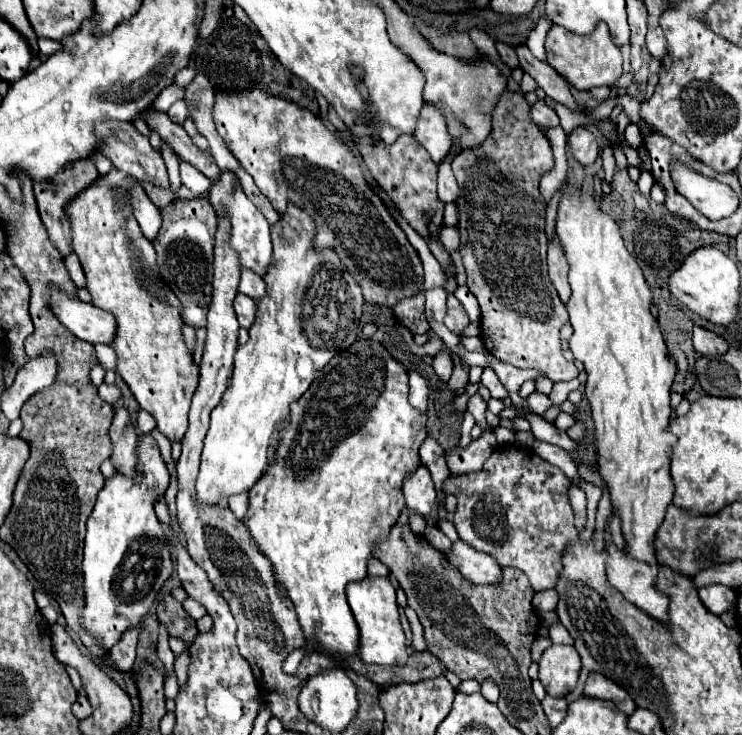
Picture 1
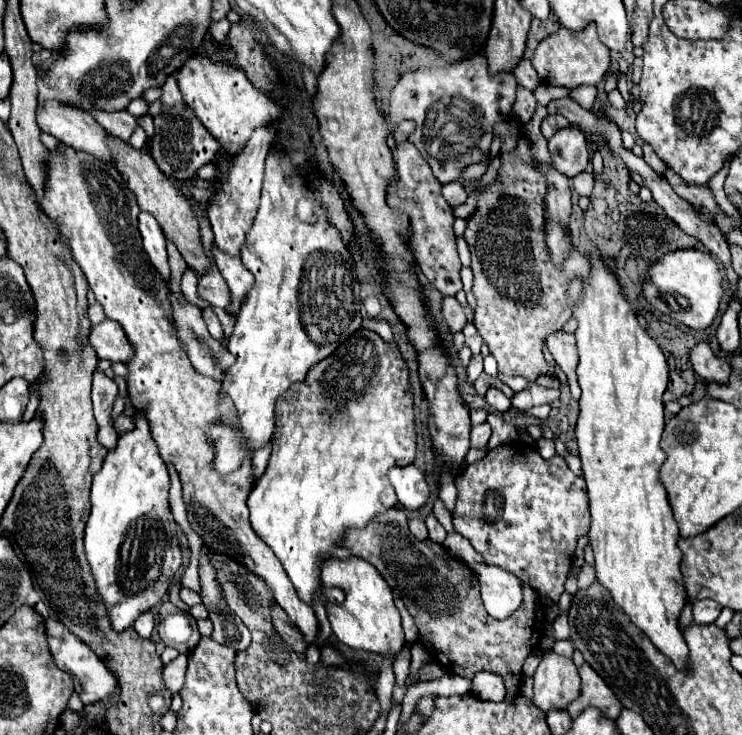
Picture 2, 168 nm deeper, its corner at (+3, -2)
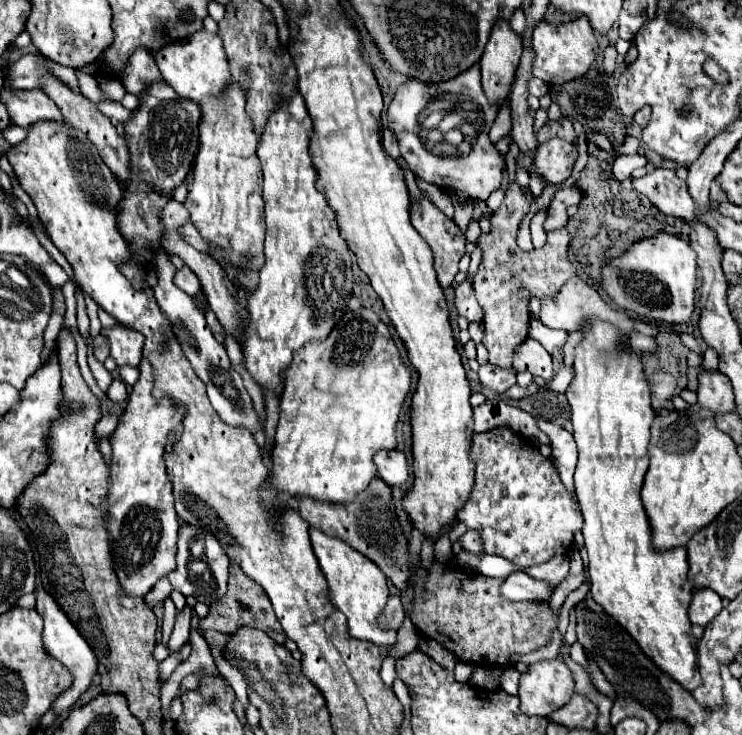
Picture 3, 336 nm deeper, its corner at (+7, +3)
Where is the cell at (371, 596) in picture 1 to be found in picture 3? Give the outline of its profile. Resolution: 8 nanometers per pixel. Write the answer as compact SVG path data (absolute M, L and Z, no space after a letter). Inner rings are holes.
M311 527L309 531L311 531L313 551L315 551L319 565L325 573L325 579L329 583L329 597L331 597L333 605L341 613L345 613L347 623L349 623L349 633L357 639L367 639L377 645L385 645L385 647L395 645L397 633L385 631L377 625L377 617L389 599L389 587L387 587L387 579L385 579L383 571L373 561L365 559L365 555L361 555L359 551L349 547L345 541L331 539L323 531L317 531L315 527Z

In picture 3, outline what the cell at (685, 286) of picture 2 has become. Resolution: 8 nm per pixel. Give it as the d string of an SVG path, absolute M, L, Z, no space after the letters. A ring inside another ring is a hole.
M655 235L653 239L643 239L641 243L633 243L625 255L611 259L605 263L601 271L601 287L603 291L623 309L637 313L643 319L657 321L657 323L685 323L695 305L695 289L697 289L697 253L675 235Z

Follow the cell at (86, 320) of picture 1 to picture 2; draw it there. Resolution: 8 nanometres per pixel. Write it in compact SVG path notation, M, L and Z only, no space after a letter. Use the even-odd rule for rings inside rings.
M109 318L91 328L89 344L95 348L99 358L107 358L111 362L127 362L129 356L133 356L131 344L129 340L125 340L123 328Z

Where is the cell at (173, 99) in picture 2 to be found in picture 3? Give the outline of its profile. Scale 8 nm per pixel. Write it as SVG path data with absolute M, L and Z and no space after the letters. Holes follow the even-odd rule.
M135 51L133 59L129 59L129 67L125 67L125 79L119 79L127 93L139 95L143 89L149 87L149 83L159 81L161 73L155 65L153 55L149 51Z

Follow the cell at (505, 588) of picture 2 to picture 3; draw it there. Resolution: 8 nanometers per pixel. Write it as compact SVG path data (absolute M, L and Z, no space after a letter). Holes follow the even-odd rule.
M511 573L501 585L501 597L507 601L549 601L553 585L533 579L525 573Z

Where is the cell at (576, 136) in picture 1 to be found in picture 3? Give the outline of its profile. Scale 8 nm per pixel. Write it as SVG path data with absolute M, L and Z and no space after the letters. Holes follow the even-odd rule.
M551 139L539 145L535 155L535 173L545 185L557 185L571 177L573 163L577 159L577 147L563 139Z

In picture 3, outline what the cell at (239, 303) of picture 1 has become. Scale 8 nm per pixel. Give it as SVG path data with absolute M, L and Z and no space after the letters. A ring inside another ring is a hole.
M183 267L181 271L177 269L177 275L173 277L173 283L177 283L177 287L181 287L191 297L201 293L201 283L197 281L197 275L193 275L193 271L189 267Z

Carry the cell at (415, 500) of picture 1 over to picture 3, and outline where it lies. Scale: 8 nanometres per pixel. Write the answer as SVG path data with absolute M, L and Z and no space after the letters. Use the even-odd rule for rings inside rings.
M393 449L393 451L377 451L377 455L373 455L373 463L377 465L379 477L389 487L401 485L409 477L405 455L399 449Z

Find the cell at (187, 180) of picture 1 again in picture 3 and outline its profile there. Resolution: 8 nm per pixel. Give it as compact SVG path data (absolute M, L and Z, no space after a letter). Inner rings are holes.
M99 101L97 103L97 109L107 115L109 119L117 119L119 123L125 123L129 119L129 109L125 109L121 103L115 103L115 101Z

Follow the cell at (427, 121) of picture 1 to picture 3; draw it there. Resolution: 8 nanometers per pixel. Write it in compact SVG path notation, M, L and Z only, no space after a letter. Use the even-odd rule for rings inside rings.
M383 129L383 147L385 147L385 151L387 151L393 159L399 159L399 157L401 157L399 147L397 147L397 139L395 139L395 135L393 135L389 129Z

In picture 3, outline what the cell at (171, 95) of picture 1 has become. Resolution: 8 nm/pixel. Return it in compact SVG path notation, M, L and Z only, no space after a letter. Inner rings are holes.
M77 71L77 79L79 79L79 87L81 87L81 95L87 97L93 103L99 103L101 99L105 99L105 95L101 93L101 89L97 87L97 81L93 75Z

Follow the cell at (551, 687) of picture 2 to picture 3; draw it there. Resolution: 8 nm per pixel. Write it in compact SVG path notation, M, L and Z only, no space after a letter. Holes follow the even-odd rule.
M561 659L539 661L519 679L521 711L529 717L549 717L575 693L573 673Z

